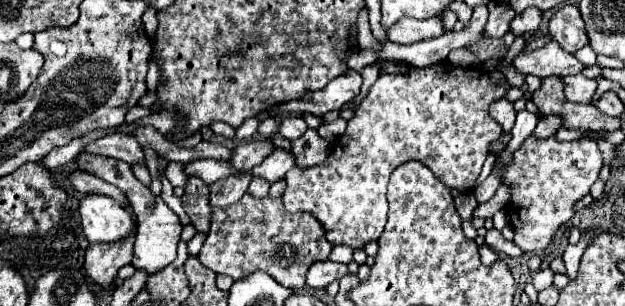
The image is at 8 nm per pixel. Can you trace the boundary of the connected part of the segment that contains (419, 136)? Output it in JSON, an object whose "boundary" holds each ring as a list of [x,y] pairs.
{"boundary":[[[451,62],[433,64],[427,68],[413,68],[407,76],[399,74],[381,74],[371,86],[369,96],[355,110],[353,118],[347,124],[347,130],[335,140],[333,152],[321,164],[299,168],[293,166],[285,174],[285,194],[283,204],[289,212],[311,212],[327,230],[327,236],[333,244],[345,244],[351,248],[363,248],[365,242],[377,240],[387,222],[387,182],[391,172],[409,162],[423,162],[433,174],[447,184],[467,194],[473,190],[473,184],[483,168],[489,146],[499,140],[503,134],[501,126],[489,116],[489,104],[505,96],[509,84],[491,86],[487,74],[481,68],[463,68],[453,66]]]}

